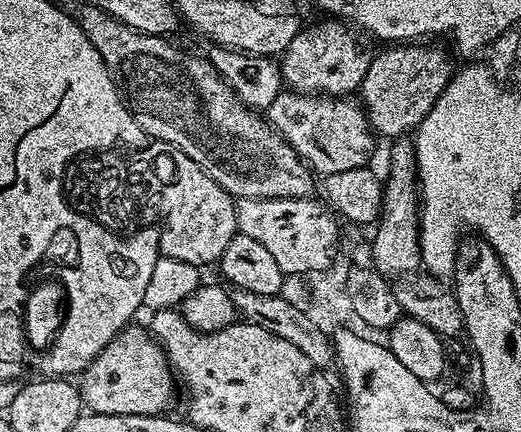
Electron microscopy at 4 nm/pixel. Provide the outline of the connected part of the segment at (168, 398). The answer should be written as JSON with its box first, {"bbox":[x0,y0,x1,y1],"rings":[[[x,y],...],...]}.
{"bbox":[79,323,175,416],"rings":[[[130,323],[122,329],[117,336],[103,346],[103,350],[85,367],[85,371],[79,380],[79,391],[84,407],[90,413],[111,414],[122,416],[123,414],[139,414],[140,416],[159,416],[168,413],[169,403],[173,400],[173,384],[175,385],[175,373],[172,364],[169,363],[161,345],[153,338],[148,327]]]}

